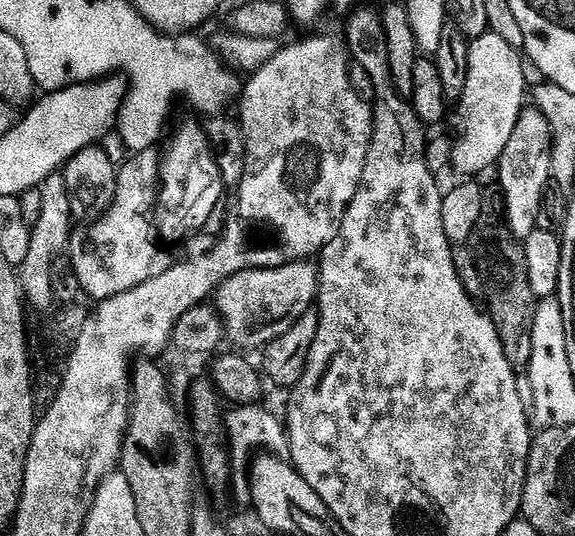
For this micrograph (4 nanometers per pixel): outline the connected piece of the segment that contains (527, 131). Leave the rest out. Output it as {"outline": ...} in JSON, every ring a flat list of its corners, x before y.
{"outline":[[527,106,520,113,516,129,496,166,496,174,502,182,502,195,506,198,505,222,515,240,525,241,536,229,537,218,542,211,542,199,545,197,546,186,552,180,553,169,554,138,550,126,537,106]]}

